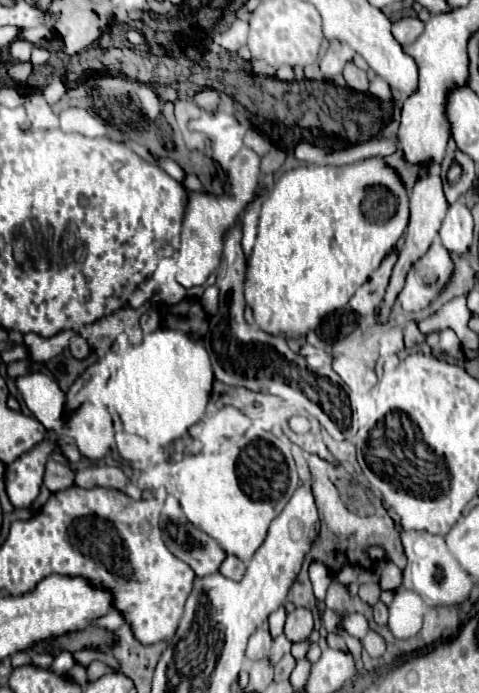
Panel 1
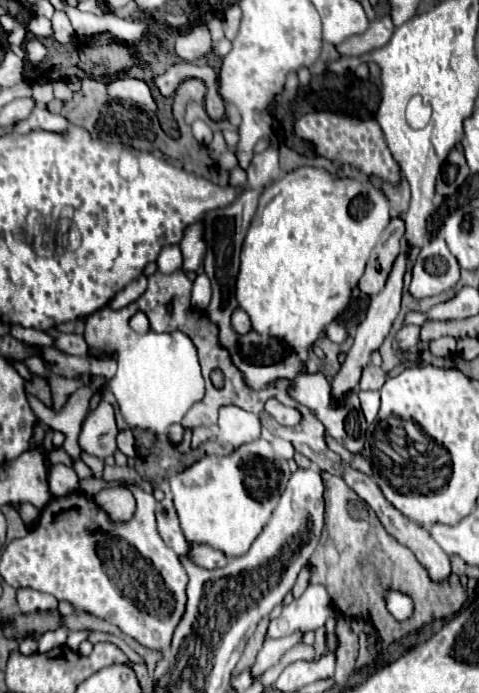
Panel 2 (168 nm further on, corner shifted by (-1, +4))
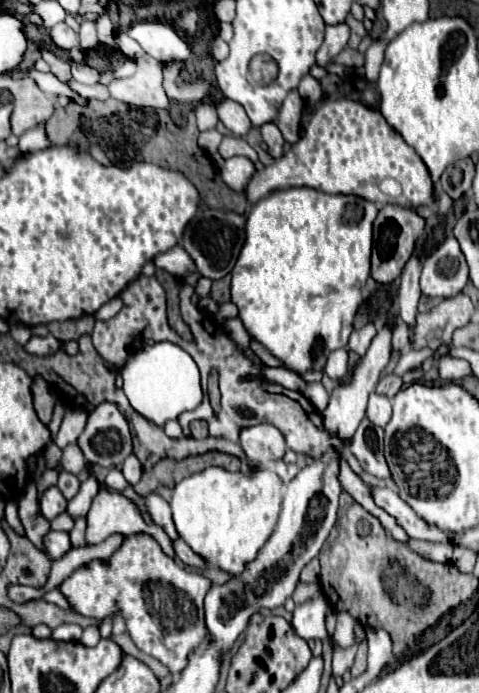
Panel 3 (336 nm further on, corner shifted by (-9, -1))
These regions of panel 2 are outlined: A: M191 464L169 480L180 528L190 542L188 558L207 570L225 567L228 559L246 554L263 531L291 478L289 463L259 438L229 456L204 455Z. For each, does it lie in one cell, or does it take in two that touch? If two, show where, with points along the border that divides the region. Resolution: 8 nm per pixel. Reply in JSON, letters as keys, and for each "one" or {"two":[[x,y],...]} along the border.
{"A":{"two":[[190,543],[211,545],[228,558]]}}

